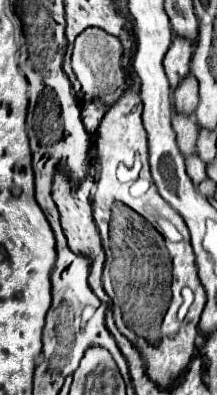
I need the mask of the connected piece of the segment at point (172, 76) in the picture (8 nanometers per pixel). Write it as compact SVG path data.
M173 38L169 52L165 54L163 66L165 66L165 74L171 82L171 88L177 88L179 82L189 74L189 62L193 56L193 42L189 42L187 38Z

